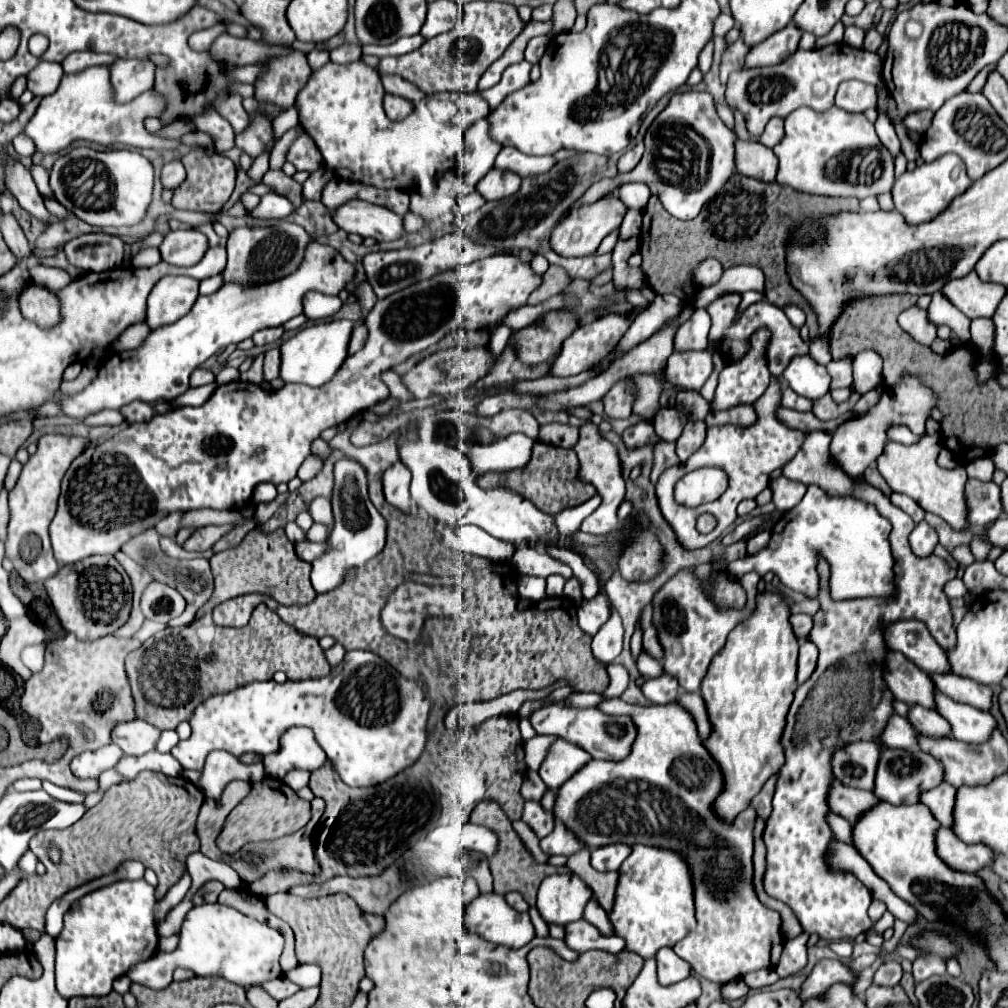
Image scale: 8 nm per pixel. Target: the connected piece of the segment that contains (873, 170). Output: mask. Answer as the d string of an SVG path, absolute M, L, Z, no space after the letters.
M837 106L827 112L797 108L785 118L785 136L773 148L779 168L777 182L799 192L825 196L877 196L889 192L895 182L893 156L881 144L873 124L863 114L851 114Z

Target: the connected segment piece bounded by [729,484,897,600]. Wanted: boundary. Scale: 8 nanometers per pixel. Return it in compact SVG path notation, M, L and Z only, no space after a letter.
M809 486L803 500L785 512L771 528L771 542L753 556L745 556L729 564L731 576L757 572L765 576L773 572L779 580L809 598L819 594L817 558L829 562L829 594L833 600L849 600L863 596L895 596L893 554L889 544L891 522L877 512L873 504L853 496L831 496L819 486Z

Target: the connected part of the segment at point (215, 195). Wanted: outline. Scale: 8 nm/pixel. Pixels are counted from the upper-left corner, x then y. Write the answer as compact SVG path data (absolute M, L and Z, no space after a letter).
M203 146L193 148L187 154L187 178L177 188L173 188L171 204L179 210L197 210L197 212L219 212L229 200L235 188L235 164L223 154L207 154Z

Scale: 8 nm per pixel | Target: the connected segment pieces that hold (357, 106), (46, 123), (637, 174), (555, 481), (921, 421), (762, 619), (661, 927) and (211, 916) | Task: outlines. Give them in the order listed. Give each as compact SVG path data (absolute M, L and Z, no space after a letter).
M329 60L327 64L311 72L309 84L301 88L301 94L297 94L295 108L299 110L299 124L305 128L305 132L309 132L309 136L313 136L313 142L317 144L325 166L335 176L351 182L365 182L369 186L385 190L395 188L407 192L407 188L411 186L411 178L423 166L453 166L457 156L465 152L465 130L469 128L469 124L489 112L489 104L479 92L435 92L425 96L423 100L417 100L413 112L405 120L393 122L383 112L381 94L385 94L385 90L375 68L367 66L361 60L349 64L335 64Z
M93 66L77 74L65 74L57 92L41 100L35 116L25 126L25 134L33 138L37 150L43 154L65 150L75 140L87 140L101 146L125 144L137 148L177 148L181 146L179 142L151 136L145 130L145 120L159 118L161 108L165 108L165 100L151 90L127 104L117 104L113 100L113 86L109 84L109 66Z
M675 92L665 110L659 112L649 126L645 134L645 154L637 168L609 180L599 180L585 192L583 198L579 198L579 202L589 204L627 182L643 182L671 216L679 220L693 220L733 174L735 140L735 132L729 130L717 116L715 102L709 92Z
M535 442L533 446L533 456L525 468L517 468L515 472L487 472L479 476L481 488L491 488L491 486L509 486L521 496L529 498L539 510L547 514L557 514L567 506L581 504L589 500L597 490L591 484L583 484L577 480L577 456L573 450L551 446L545 442Z
M905 376L905 380L897 388L893 388L893 390L883 388L881 402L875 408L867 410L863 416L855 418L855 420L841 424L833 432L833 440L829 446L831 460L849 476L863 474L867 470L867 466L871 462L875 462L877 456L883 452L883 446L887 442L885 430L891 424L905 424L913 434L925 436L925 420L929 418L929 410L933 406L935 406L935 394L929 388L925 388L915 376Z
M769 592L759 594L759 596L757 596L757 610L753 612L753 616L749 616L745 622L741 622L741 624L729 634L725 648L713 658L713 664L709 666L709 672L707 672L707 676L705 676L703 684L701 684L701 696L703 696L703 700L705 700L707 714L709 714L709 722L711 722L711 728L713 728L711 736L709 736L707 740L703 740L703 744L705 744L705 748L709 750L709 754L713 756L713 760L717 760L721 772L725 774L725 788L721 790L719 800L713 802L713 810L715 810L715 814L717 814L723 822L727 822L727 824L731 824L731 822L737 818L737 814L743 812L743 810L751 804L753 796L761 790L761 786L765 784L765 780L767 780L771 774L775 774L775 772L781 768L781 764L785 762L785 754L781 752L781 730L785 728L785 716L787 716L787 712L789 712L789 706L791 706L793 696L795 696L795 690L797 690L797 678L795 678L795 674L797 674L797 650L799 650L797 638L793 636L793 630L791 630L791 626L789 626L789 614L791 614L791 612L789 612L789 606L785 604L785 600L783 600L781 596L775 596L775 594L769 594Z
M635 844L631 856L619 868L617 896L609 920L615 936L625 940L623 950L635 952L643 956L643 960L655 958L659 948L673 948L677 940L693 932L697 926L693 878L689 876L689 864L685 864L685 858L675 850Z
M213 902L193 906L187 912L179 936L179 946L173 952L167 954L161 952L153 956L153 960L135 964L133 968L129 968L127 976L131 978L131 982L143 984L153 990L163 990L165 986L171 984L175 968L185 968L193 970L197 976L219 974L233 984L253 986L281 976L279 968L281 952L283 952L283 936L277 930L261 924L255 918L241 914L231 906Z

